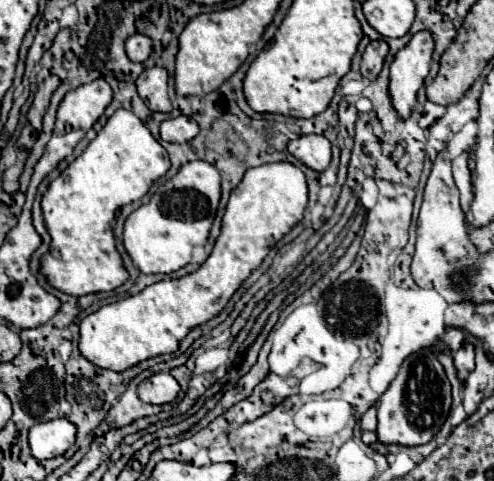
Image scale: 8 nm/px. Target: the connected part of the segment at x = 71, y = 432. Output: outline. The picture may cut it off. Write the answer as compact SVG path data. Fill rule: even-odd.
M57 418L37 424L29 432L31 454L39 460L61 456L75 442L75 432L77 426L67 418Z

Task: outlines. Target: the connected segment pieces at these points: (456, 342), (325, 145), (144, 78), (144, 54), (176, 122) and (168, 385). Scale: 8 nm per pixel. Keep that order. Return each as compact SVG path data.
M449 328L439 337L439 339L447 348L454 349L461 346L464 337L470 337L470 335L458 328Z
M307 134L291 140L289 152L315 172L323 172L331 162L331 144L319 134Z
M151 66L137 78L137 92L141 100L153 112L171 112L171 100L167 96L167 70L161 66Z
M133 34L133 36L127 40L125 48L127 48L127 56L129 56L133 62L145 62L145 60L149 58L149 54L151 54L153 44L151 44L151 38L147 38L147 36L143 36L143 34Z
M177 116L161 124L161 140L165 142L185 144L185 142L191 142L197 134L199 134L199 124L189 120L187 116Z
M159 372L139 384L139 398L149 404L173 402L177 394L179 394L179 384L171 374Z

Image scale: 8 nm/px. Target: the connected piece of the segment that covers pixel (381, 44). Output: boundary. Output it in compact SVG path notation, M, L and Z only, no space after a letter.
M385 40L371 42L365 48L363 60L361 60L361 74L363 74L363 78L367 78L367 80L375 80L377 78L377 74L383 68L383 62L385 62L387 52L389 52L389 46L387 46Z

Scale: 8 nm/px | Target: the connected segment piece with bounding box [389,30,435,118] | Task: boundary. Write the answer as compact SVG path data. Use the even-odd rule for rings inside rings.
M423 30L413 34L409 44L395 54L391 64L391 102L401 118L407 118L417 102L415 94L423 86L425 76L429 74L431 56L433 56L433 36Z

